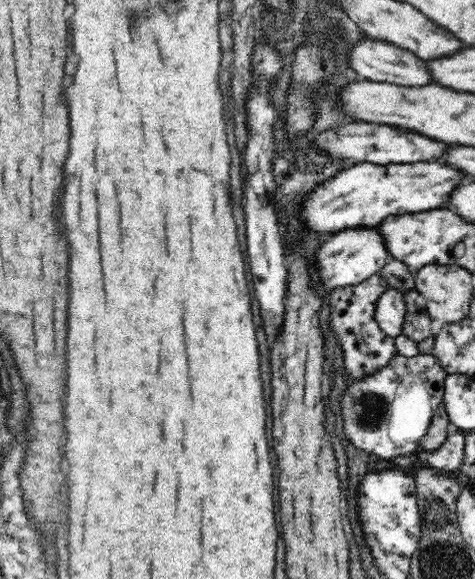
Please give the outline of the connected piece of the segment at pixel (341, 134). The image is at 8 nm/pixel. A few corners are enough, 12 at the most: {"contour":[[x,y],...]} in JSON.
{"contour":[[368,122],[329,128],[320,150],[354,164],[438,161],[448,144]]}

